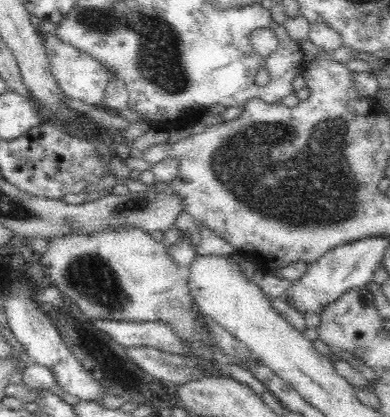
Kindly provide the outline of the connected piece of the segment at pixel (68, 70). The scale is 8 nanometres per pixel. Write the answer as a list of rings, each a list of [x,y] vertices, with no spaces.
[[[54,34],[43,36],[45,52],[49,61],[49,69],[54,76],[62,94],[71,100],[82,101],[88,105],[102,106],[103,95],[110,77],[108,69],[104,68],[94,57],[78,50],[78,48],[64,43]]]

